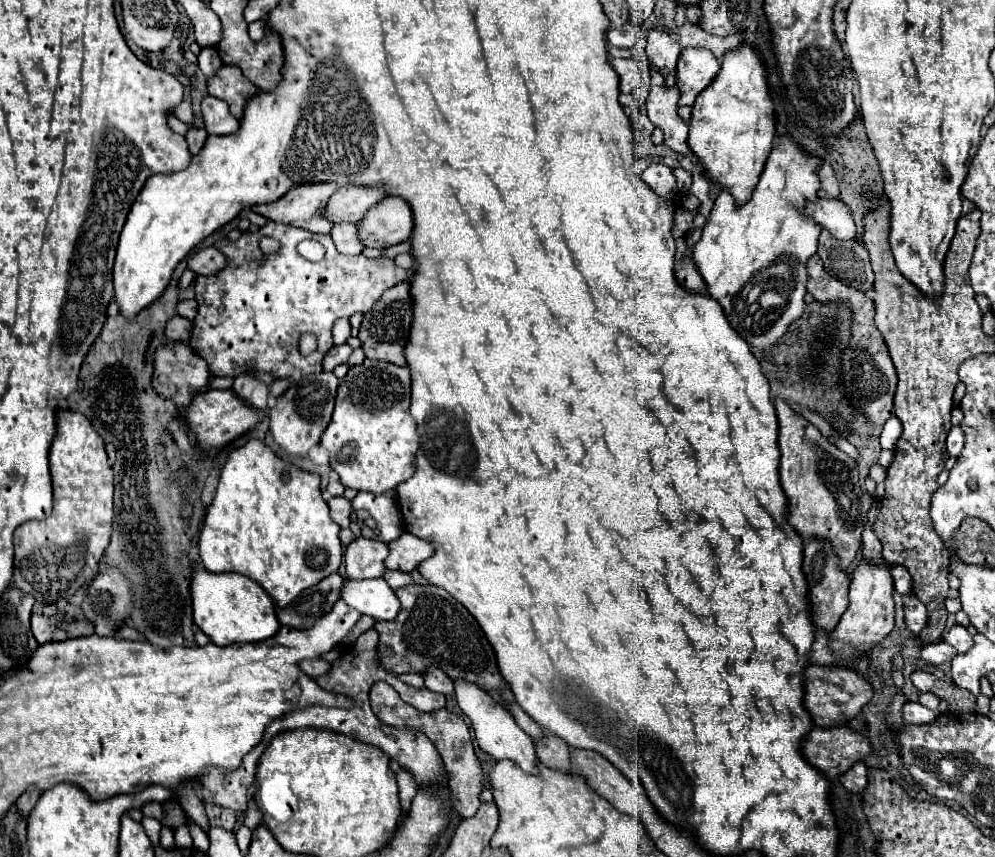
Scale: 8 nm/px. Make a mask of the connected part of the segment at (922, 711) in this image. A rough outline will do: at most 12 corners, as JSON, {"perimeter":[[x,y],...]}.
{"perimeter":[[920,703],[904,705],[904,723],[934,723],[936,713]]}

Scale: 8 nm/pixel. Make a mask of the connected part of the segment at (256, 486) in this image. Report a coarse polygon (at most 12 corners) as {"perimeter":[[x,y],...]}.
{"perimeter":[[254,439],[198,549],[288,607],[338,571],[320,477]]}

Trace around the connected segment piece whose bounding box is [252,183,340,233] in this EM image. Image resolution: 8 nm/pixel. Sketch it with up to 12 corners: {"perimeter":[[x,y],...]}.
{"perimeter":[[300,183],[252,209],[276,223],[330,233],[322,207],[338,183]]}

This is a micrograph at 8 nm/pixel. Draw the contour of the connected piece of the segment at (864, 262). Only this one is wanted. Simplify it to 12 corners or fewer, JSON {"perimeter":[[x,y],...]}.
{"perimeter":[[822,229],[818,255],[830,275],[872,291],[874,271],[858,241]]}

